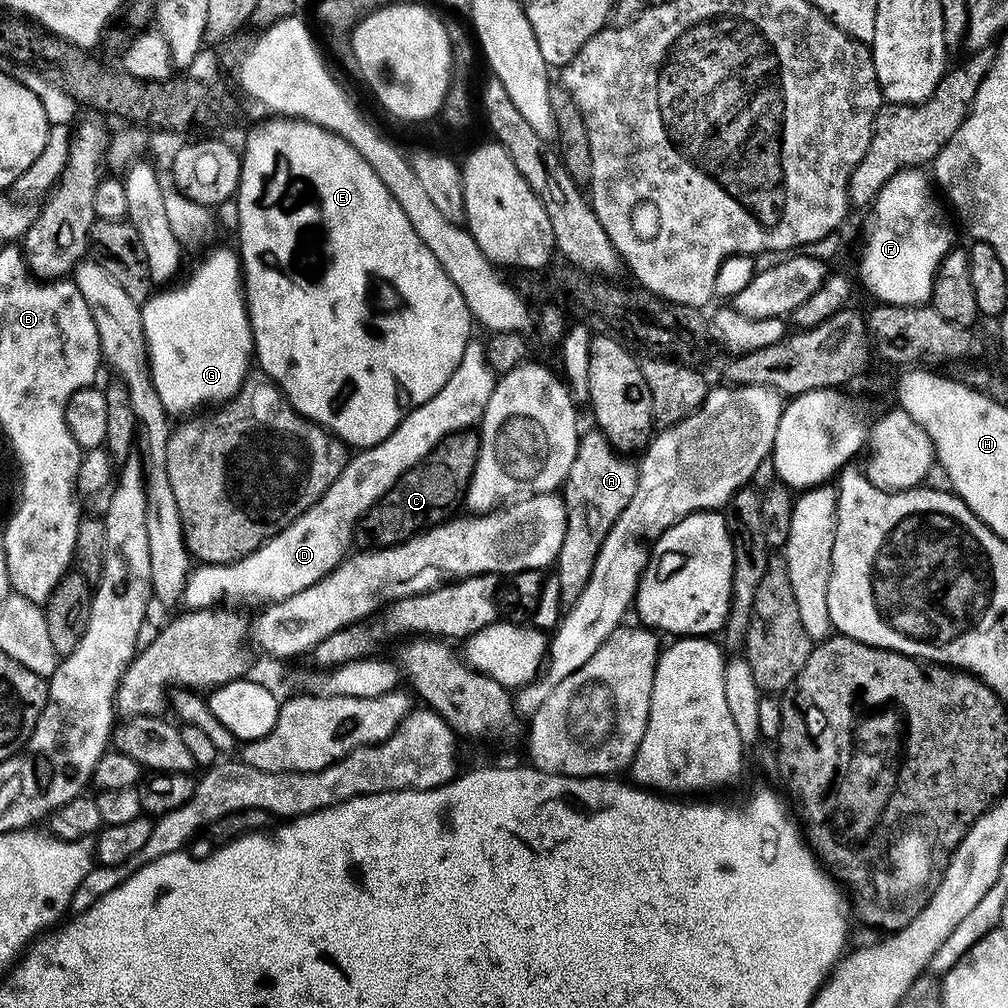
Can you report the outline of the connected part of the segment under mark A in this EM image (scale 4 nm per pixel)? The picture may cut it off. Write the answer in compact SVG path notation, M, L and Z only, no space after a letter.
M585 431L581 435L570 474L562 485L564 505L568 507L568 513L562 550L554 565L554 579L560 587L560 602L564 606L578 602L582 590L586 590L586 582L590 582L590 570L594 570L594 562L598 558L598 550L610 526L614 526L618 514L622 514L630 498L634 498L636 489L637 465L633 461L631 464L627 455L617 452L603 432L591 431Z

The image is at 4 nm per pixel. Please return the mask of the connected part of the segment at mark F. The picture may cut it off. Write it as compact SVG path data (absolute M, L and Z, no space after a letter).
M906 168L894 174L894 178L884 183L867 213L864 245L860 248L860 280L877 296L877 301L886 304L928 304L932 299L932 283L938 266L944 255L954 247L952 232L947 228L948 220L944 217L945 205L940 205L932 197L933 185L930 180L928 185L922 173L920 168Z

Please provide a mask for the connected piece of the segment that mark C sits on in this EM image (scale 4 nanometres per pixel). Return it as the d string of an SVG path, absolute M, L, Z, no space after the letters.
M472 430L455 432L438 442L431 454L425 456L423 464L406 470L406 474L398 478L396 485L369 510L368 515L360 519L354 533L355 543L364 550L377 546L390 548L409 540L417 532L441 523L449 515L448 507L467 493L479 449L479 435Z

